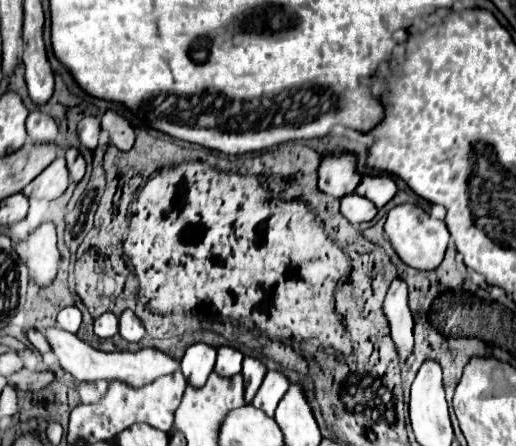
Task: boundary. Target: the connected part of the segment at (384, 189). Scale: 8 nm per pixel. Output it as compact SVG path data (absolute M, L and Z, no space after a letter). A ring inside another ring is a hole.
M363 176L361 184L355 190L359 196L371 200L377 208L383 208L395 194L397 186L387 176Z

